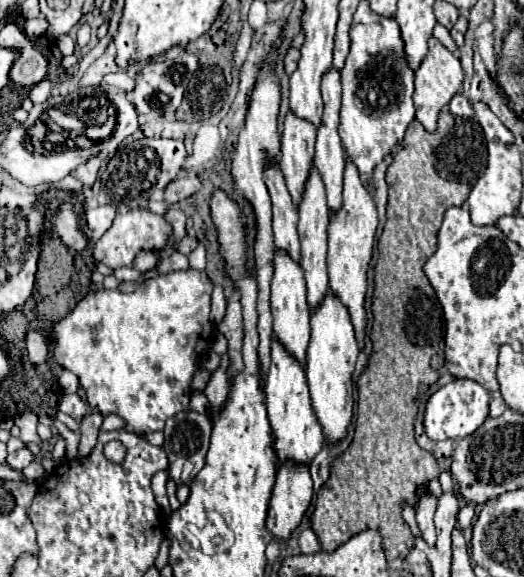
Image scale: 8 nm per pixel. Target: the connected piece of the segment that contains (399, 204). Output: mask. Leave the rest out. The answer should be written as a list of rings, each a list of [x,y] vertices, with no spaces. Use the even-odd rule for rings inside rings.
[[[444,108],[438,116],[438,128],[434,132],[426,132],[418,120],[412,120],[402,146],[396,150],[392,164],[386,170],[388,182],[388,212],[384,234],[378,240],[378,264],[374,268],[374,296],[372,296],[372,316],[374,328],[370,332],[372,354],[364,372],[358,376],[358,420],[354,428],[354,440],[348,450],[332,462],[330,478],[324,484],[324,490],[318,492],[314,512],[310,516],[310,524],[314,534],[320,540],[322,550],[334,552],[340,544],[344,544],[354,534],[374,528],[382,536],[382,548],[388,560],[406,558],[410,548],[414,546],[414,536],[408,524],[402,520],[400,504],[410,502],[416,504],[420,498],[416,488],[420,484],[428,484],[438,478],[440,468],[436,458],[420,448],[414,440],[414,418],[418,412],[416,398],[420,394],[422,384],[432,384],[438,380],[438,368],[434,362],[444,362],[444,316],[442,306],[436,298],[434,288],[430,286],[422,266],[436,250],[436,232],[440,228],[440,220],[444,218],[444,210],[450,206],[462,206],[472,190],[472,182],[476,176],[484,174],[488,152],[484,144],[482,128],[472,118],[460,118]]]

